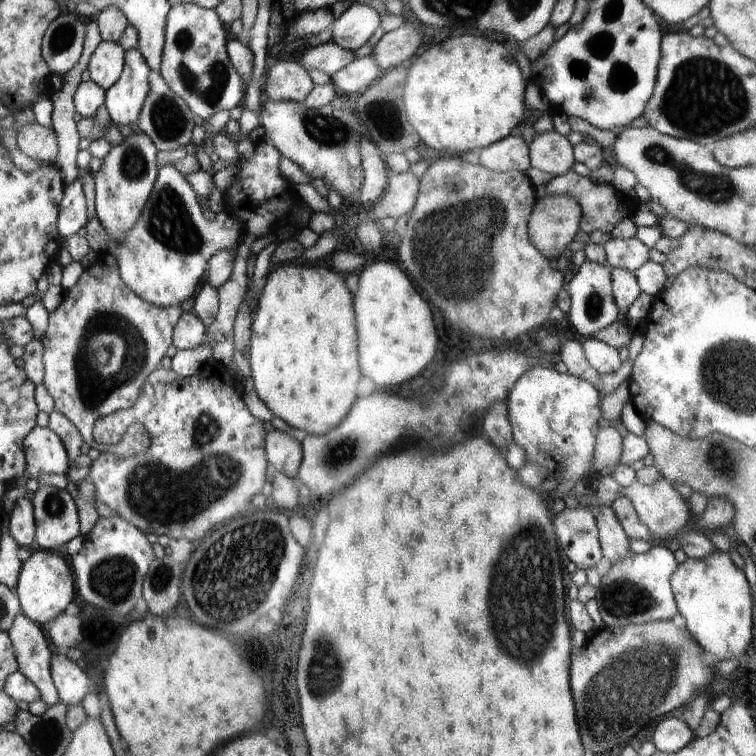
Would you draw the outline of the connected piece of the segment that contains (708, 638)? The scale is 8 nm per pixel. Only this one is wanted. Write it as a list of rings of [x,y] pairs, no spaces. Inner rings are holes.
[[[716,550],[705,559],[688,558],[679,564],[670,579],[678,612],[686,619],[687,631],[693,639],[706,652],[717,656],[716,660],[736,660],[746,652],[752,642],[752,591],[746,580],[744,572],[738,569],[731,561],[728,554]]]

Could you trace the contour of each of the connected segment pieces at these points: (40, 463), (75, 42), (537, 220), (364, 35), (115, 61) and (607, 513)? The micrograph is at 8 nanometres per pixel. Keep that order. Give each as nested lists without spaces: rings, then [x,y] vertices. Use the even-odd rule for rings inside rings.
[[[36,425],[23,440],[26,470],[24,476],[34,483],[39,474],[67,474],[71,460],[55,432]]]
[[[71,8],[52,21],[44,33],[41,53],[51,74],[64,77],[78,62],[84,52],[86,22],[91,19],[79,17]]]
[[[556,195],[553,197],[538,198],[533,206],[528,224],[527,233],[529,241],[543,254],[550,262],[561,264],[566,248],[574,247],[574,236],[578,234],[581,221],[580,205],[572,197]]]
[[[353,2],[339,18],[329,26],[332,32],[331,41],[344,50],[355,52],[364,46],[378,26],[379,13],[368,5]]]
[[[101,41],[90,57],[87,66],[92,82],[102,90],[116,84],[123,71],[125,50],[120,43]]]
[[[610,503],[602,506],[595,505],[600,507],[600,513],[595,521],[603,556],[611,565],[615,565],[631,553],[630,539],[618,522]]]

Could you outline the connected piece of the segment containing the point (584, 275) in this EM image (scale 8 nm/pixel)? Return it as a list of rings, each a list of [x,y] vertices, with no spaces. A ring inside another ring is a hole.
[[[586,259],[574,272],[572,279],[566,284],[571,298],[568,320],[582,336],[592,337],[596,331],[618,321],[620,309],[613,299],[612,277],[610,268]]]

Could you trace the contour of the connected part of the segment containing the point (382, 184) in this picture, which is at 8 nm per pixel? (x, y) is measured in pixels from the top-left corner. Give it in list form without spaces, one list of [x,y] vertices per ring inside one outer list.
[[[366,138],[360,139],[360,156],[363,175],[365,176],[363,187],[358,196],[358,202],[366,207],[366,202],[375,202],[382,196],[388,186],[388,176],[383,155],[375,143]]]

